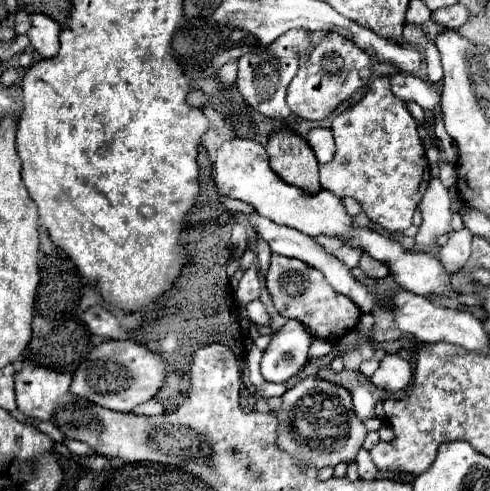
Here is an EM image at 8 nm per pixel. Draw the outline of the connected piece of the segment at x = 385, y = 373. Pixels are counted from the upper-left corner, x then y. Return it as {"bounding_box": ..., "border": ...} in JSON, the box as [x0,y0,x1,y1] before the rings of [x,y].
{"bounding_box":[372,354,412,392],"border":[[[386,354],[380,360],[378,370],[372,374],[372,382],[388,392],[400,392],[410,384],[412,366],[400,354]]]}

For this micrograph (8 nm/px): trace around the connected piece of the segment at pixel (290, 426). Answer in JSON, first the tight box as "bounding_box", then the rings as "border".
{"bounding_box":[274,376,366,470],"border":[[[308,376],[296,386],[286,390],[282,396],[282,406],[274,412],[278,416],[278,446],[296,458],[296,464],[306,470],[308,466],[322,470],[326,466],[336,468],[340,462],[350,464],[360,452],[366,428],[352,410],[350,390],[330,384],[322,378]]]}

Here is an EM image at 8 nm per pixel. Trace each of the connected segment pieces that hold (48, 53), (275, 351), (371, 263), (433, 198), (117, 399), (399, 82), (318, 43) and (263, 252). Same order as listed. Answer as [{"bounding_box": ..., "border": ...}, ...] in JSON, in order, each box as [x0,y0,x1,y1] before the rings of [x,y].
[{"bounding_box":[28,14,60,58],"border":[[[32,14],[30,16],[30,30],[28,30],[28,38],[32,48],[44,56],[44,58],[52,58],[58,54],[58,34],[60,34],[60,26],[50,20],[50,16],[46,14]]]},{"bounding_box":[262,320,310,382],"border":[[[288,320],[272,336],[272,342],[264,352],[262,376],[268,382],[286,382],[296,376],[308,360],[310,342],[310,334],[300,322]]]},{"bounding_box":[358,254,388,280],"border":[[[364,254],[358,262],[358,268],[364,272],[364,276],[372,278],[372,280],[380,280],[380,278],[386,278],[388,276],[388,268],[386,264],[380,264],[378,260],[370,258],[368,254]]]},{"bounding_box":[416,176,450,250],"border":[[[434,176],[428,184],[428,190],[420,202],[422,212],[422,226],[416,236],[416,248],[418,250],[430,250],[436,244],[436,238],[450,232],[450,196],[448,188],[440,182],[438,176]]]},{"bounding_box":[70,340,166,412],"border":[[[108,340],[98,344],[76,368],[70,384],[70,394],[82,396],[98,406],[106,406],[116,412],[130,412],[134,406],[156,396],[164,376],[166,364],[162,356],[152,354],[132,340]]]},{"bounding_box":[390,74,440,112],"border":[[[394,74],[394,80],[390,84],[392,84],[394,96],[398,96],[400,100],[412,100],[428,112],[440,104],[440,94],[428,82],[420,80],[418,76]]]},{"bounding_box":[288,32,372,120],"border":[[[314,32],[312,46],[306,58],[302,58],[294,82],[288,86],[288,106],[300,118],[324,120],[338,104],[368,84],[370,72],[372,58],[354,42],[334,32]]]},{"bounding_box":[256,237,272,275],"border":[[[257,237],[256,242],[257,242],[258,264],[260,266],[259,269],[264,275],[266,275],[269,268],[272,252],[268,244],[264,242],[264,240],[260,240],[260,237]]]}]

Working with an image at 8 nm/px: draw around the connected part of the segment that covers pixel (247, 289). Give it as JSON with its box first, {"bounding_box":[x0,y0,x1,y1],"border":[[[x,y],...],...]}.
{"bounding_box":[234,266,260,308],"border":[[[254,266],[248,272],[244,272],[240,284],[234,290],[234,298],[242,308],[246,308],[248,302],[260,298],[260,278],[258,278],[258,270]]]}

